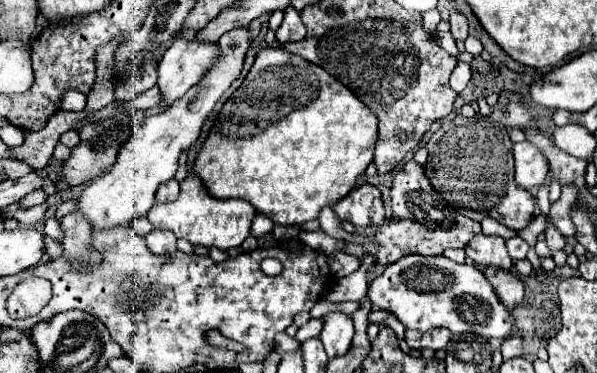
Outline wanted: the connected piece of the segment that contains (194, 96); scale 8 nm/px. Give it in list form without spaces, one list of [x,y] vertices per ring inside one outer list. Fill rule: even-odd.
[[[239,26],[225,32],[219,38],[221,58],[175,106],[155,116],[146,117],[142,112],[132,115],[129,126],[133,134],[121,146],[117,162],[107,174],[89,184],[79,198],[79,212],[89,220],[93,228],[105,230],[113,226],[131,226],[137,216],[145,216],[149,212],[149,208],[155,204],[157,186],[175,176],[181,152],[187,152],[199,140],[201,126],[207,120],[209,112],[215,108],[217,100],[227,92],[227,88],[239,78],[249,44],[251,42],[247,26]]]

